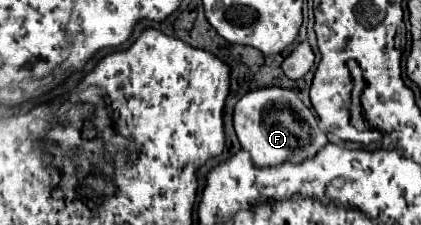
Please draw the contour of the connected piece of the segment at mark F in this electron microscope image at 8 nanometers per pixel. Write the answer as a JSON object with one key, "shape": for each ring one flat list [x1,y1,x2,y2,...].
{"shape":[[271,86,247,92,235,104,233,122,241,148,251,154,251,162,257,168,273,168,283,162,301,164,327,144,327,136,319,130,315,114,289,88]]}

